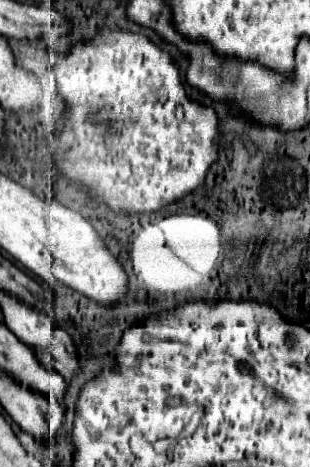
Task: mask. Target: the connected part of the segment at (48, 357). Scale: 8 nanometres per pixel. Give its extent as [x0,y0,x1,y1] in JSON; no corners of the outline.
[34,324,78,378]

